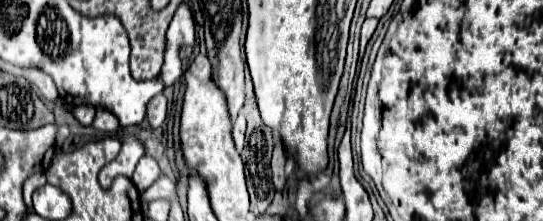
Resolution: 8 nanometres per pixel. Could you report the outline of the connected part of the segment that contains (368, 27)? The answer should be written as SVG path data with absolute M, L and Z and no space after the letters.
M366 18L364 20L364 24L362 24L362 34L360 34L360 44L359 44L359 62L358 62L358 68L357 68L357 74L354 79L354 85L353 85L353 91L355 91L355 84L356 79L358 77L358 71L361 64L361 59L364 56L366 46L368 44L368 40L370 40L370 36L374 34L374 30L376 30L376 26L378 26L378 20L374 20L374 18Z

